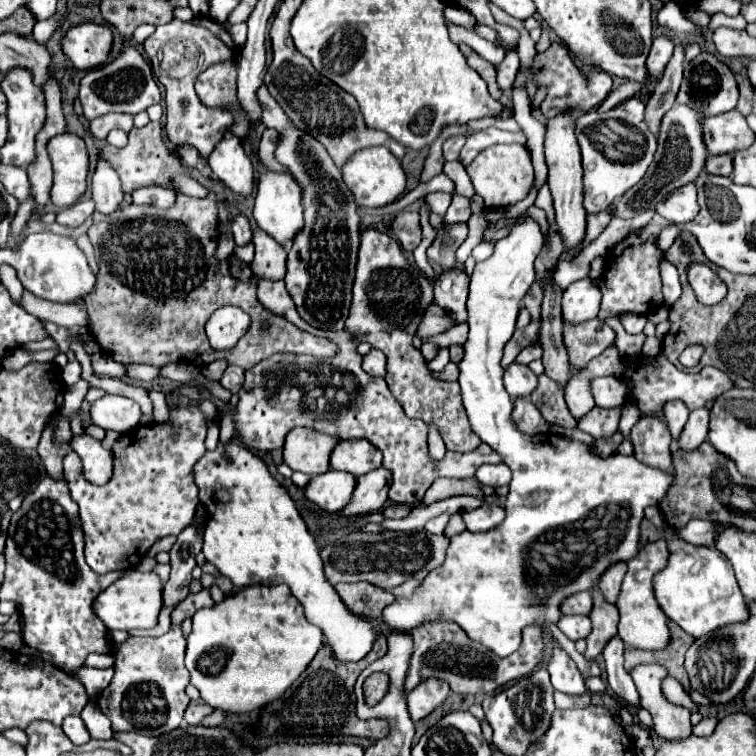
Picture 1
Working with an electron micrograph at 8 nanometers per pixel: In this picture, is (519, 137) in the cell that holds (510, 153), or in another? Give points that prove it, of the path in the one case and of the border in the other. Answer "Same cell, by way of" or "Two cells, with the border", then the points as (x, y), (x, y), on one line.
Two cells, with the border (466, 167), (489, 146), (512, 143), (526, 145)

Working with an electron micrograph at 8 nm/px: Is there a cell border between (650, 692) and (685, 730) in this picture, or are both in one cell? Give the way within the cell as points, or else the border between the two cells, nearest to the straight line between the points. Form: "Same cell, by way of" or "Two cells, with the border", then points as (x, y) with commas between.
Same cell, by way of (679, 726)

